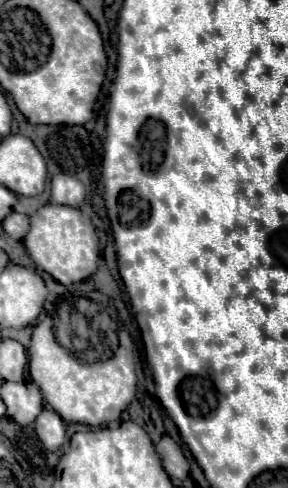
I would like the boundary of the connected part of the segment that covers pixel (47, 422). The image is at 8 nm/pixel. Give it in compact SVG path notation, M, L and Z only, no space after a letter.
M46 407L36 417L36 433L40 441L46 445L46 449L50 451L60 449L66 441L66 425L60 419L60 415L56 415L56 411L52 411L50 407Z

